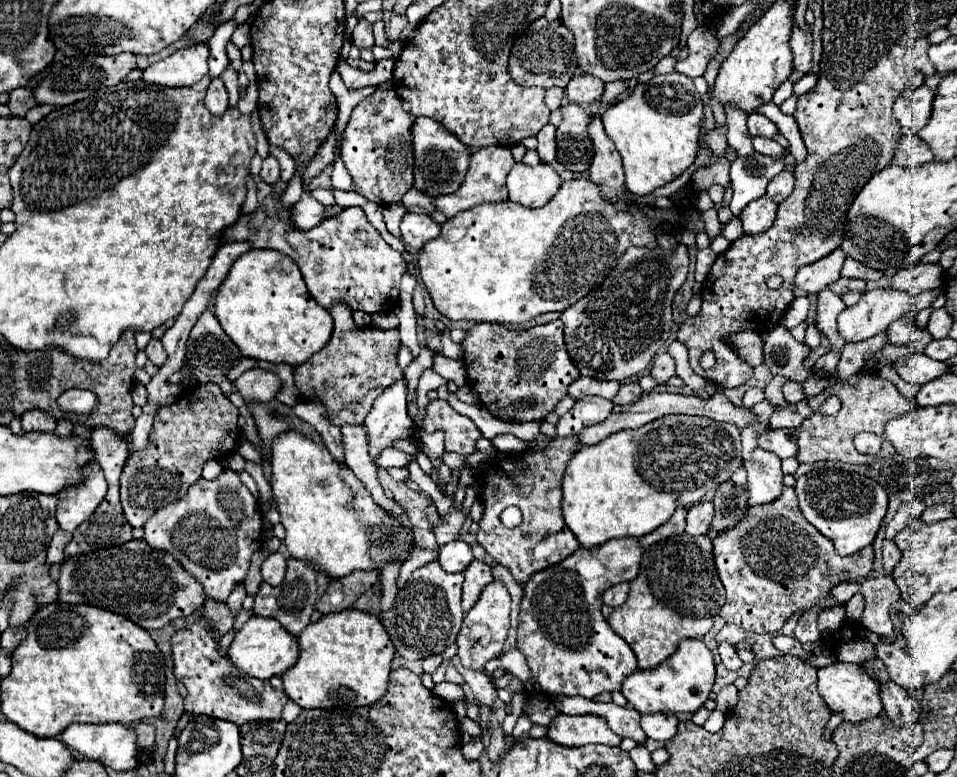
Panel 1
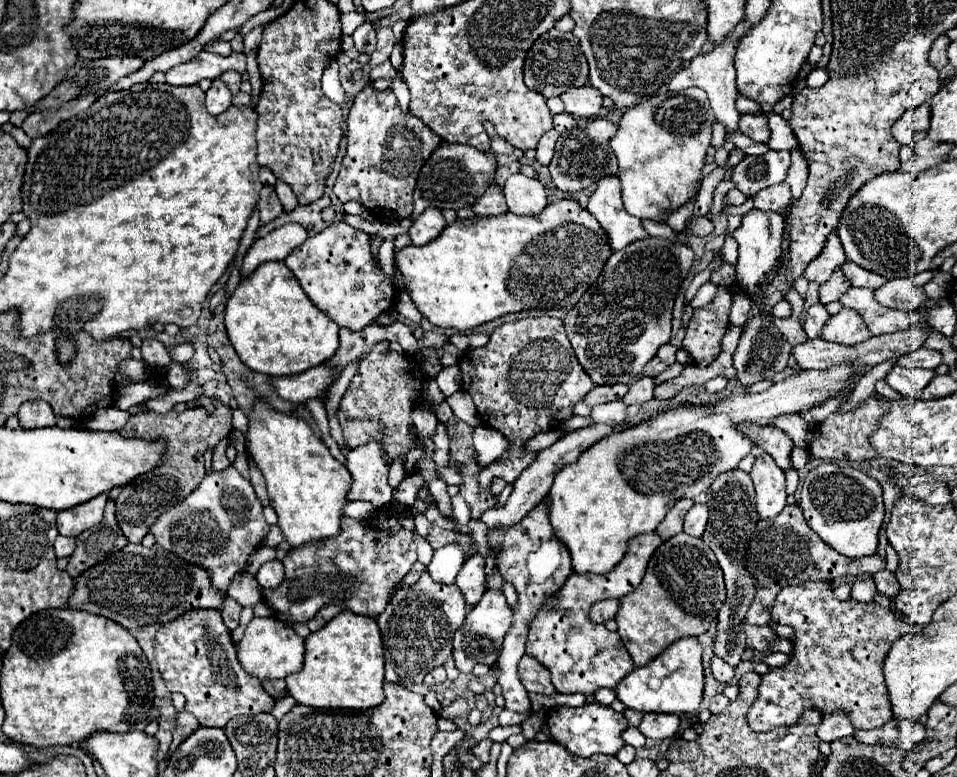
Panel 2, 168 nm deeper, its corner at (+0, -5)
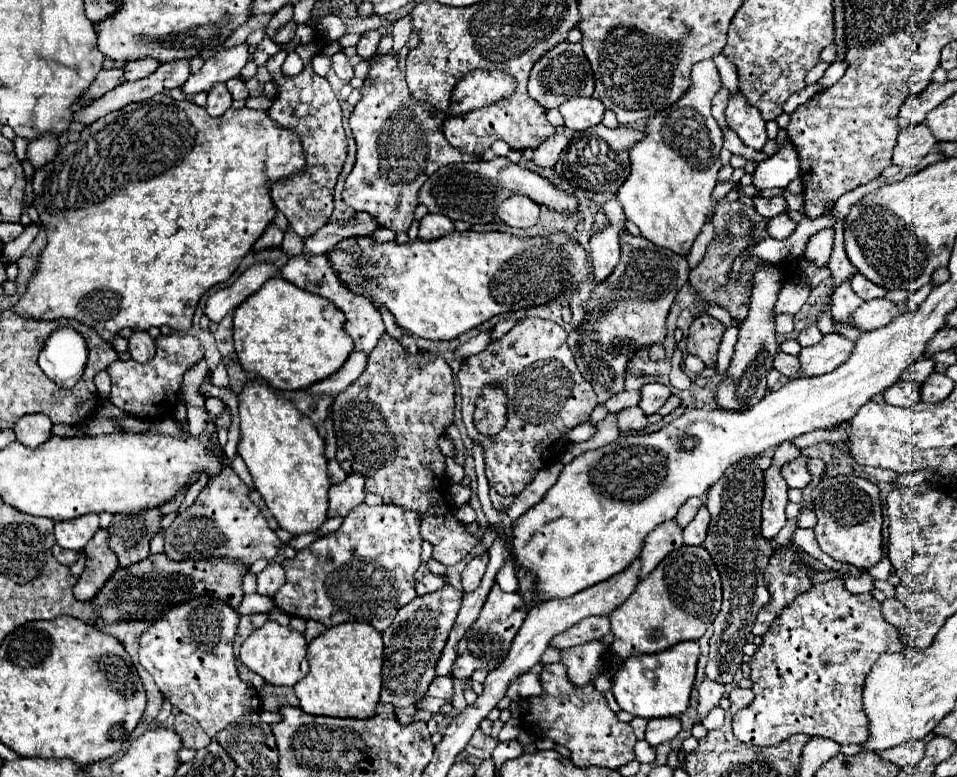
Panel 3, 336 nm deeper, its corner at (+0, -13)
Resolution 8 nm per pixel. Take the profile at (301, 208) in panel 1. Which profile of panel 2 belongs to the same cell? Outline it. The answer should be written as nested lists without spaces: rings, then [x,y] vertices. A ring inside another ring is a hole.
[[[294,222],[272,230],[264,238],[258,238],[244,258],[242,276],[248,276],[250,272],[254,272],[254,268],[258,268],[264,262],[284,260],[296,246],[306,242],[306,238],[308,238],[308,230]]]

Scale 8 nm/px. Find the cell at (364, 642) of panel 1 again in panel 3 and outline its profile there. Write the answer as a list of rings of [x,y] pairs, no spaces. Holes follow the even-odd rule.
[[[344,622],[328,628],[308,644],[310,672],[294,692],[306,714],[336,718],[370,718],[382,686],[382,634],[366,622]]]

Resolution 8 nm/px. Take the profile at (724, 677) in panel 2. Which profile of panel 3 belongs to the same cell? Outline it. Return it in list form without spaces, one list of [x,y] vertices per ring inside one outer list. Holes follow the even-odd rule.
[[[704,680],[700,686],[698,686],[698,718],[696,722],[702,722],[704,716],[718,706],[720,698],[724,696],[724,686],[722,684],[716,684],[712,680]]]

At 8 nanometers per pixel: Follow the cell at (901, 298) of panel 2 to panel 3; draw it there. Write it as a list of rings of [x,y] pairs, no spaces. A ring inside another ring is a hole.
[[[876,298],[876,300],[864,302],[858,310],[854,310],[850,320],[844,324],[860,332],[870,332],[870,330],[878,330],[880,326],[886,326],[898,314],[900,310],[896,308],[896,304],[892,304],[886,298]]]

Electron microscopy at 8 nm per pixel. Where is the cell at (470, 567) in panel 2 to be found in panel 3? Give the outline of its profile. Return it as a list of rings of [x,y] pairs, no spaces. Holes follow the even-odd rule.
[[[482,552],[480,556],[474,556],[464,572],[462,572],[462,586],[464,586],[464,592],[474,592],[478,586],[480,586],[480,580],[486,572],[486,564],[488,564],[488,552]]]

